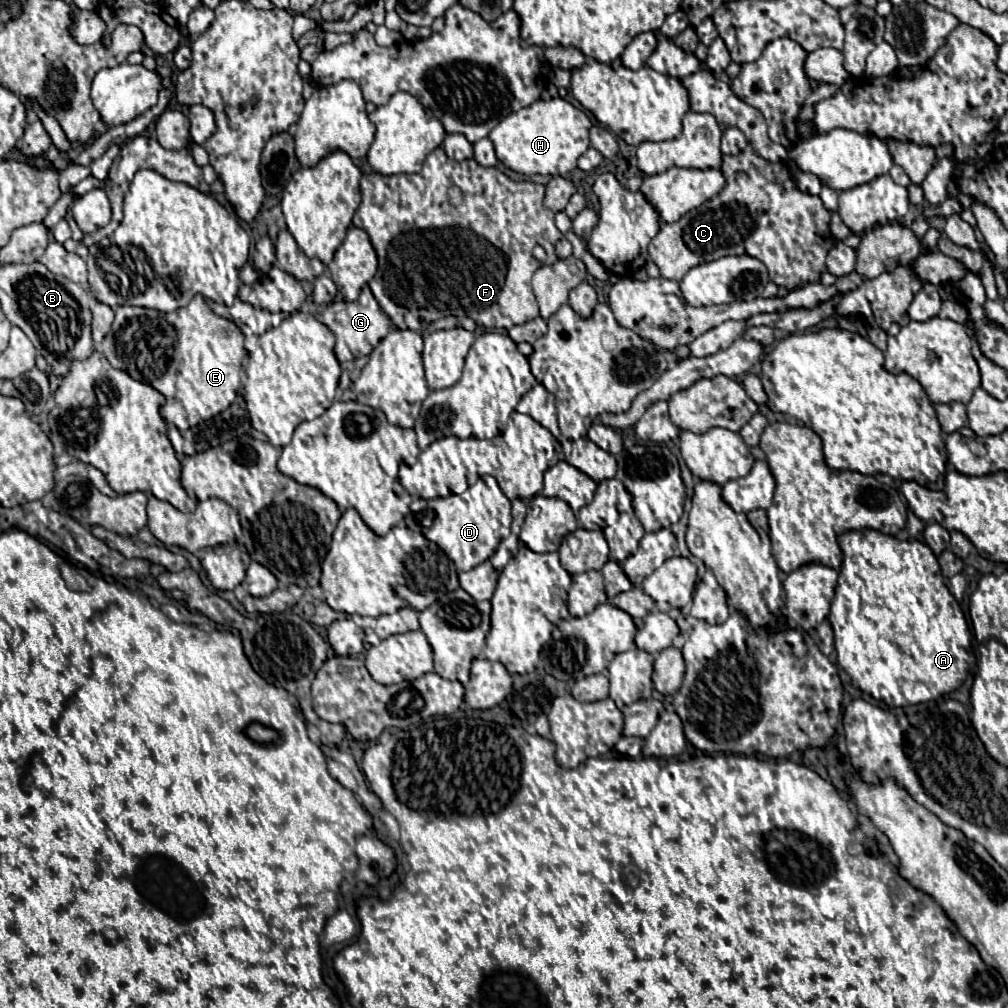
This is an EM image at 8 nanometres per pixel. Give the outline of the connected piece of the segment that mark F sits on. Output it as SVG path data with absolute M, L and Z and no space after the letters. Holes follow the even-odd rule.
M437 147L423 163L421 173L415 175L381 175L369 173L361 177L363 201L353 215L353 225L369 233L369 239L379 257L377 275L369 281L369 287L379 301L381 309L391 317L397 327L407 325L411 331L421 331L431 321L447 315L459 315L459 309L467 313L475 323L483 323L491 329L509 329L513 325L527 323L541 315L549 319L557 309L567 303L567 295L573 287L585 281L585 263L577 257L559 259L555 245L545 235L561 235L553 223L553 213L563 211L569 197L575 193L575 185L567 177L551 177L547 191L543 185L531 181L511 181L497 167L483 167L475 159L453 161L443 147ZM457 185L463 191L463 203L459 207L449 205L447 189ZM541 245L547 251L547 261L539 267L533 257L533 247Z

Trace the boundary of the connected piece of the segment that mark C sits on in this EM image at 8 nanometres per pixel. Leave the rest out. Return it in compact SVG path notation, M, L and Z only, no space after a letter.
M747 145L745 151L741 151L737 157L723 155L721 165L727 185L725 189L715 195L713 199L705 201L701 207L685 213L675 223L665 223L659 233L649 243L649 257L659 267L661 277L681 281L685 273L691 267L697 267L707 261L721 259L725 255L751 255L757 257L765 267L769 269L769 277L773 283L787 287L789 291L817 283L821 273L825 273L825 257L829 249L833 247L835 239L829 231L829 211L823 207L819 197L813 197L809 193L801 193L793 181L793 175L785 163L769 163L763 157L759 157L751 145Z

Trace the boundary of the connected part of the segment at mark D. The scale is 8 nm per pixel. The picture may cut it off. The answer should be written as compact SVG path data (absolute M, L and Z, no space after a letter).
M489 475L479 479L461 495L437 497L429 501L415 499L411 503L409 521L417 523L421 533L429 541L437 543L457 569L469 571L487 561L495 553L499 541L511 533L511 508L512 504L503 495L496 479Z

